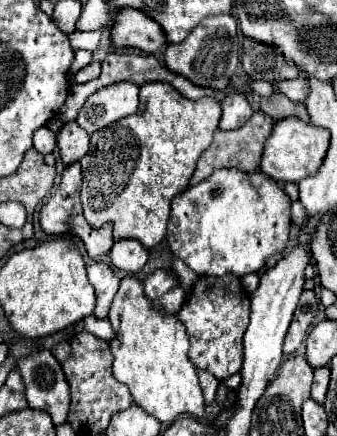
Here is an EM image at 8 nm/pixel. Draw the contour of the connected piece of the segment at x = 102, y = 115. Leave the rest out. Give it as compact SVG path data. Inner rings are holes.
M118 82L96 90L80 108L76 122L92 134L124 116L132 116L138 112L138 92L138 86L130 82Z

